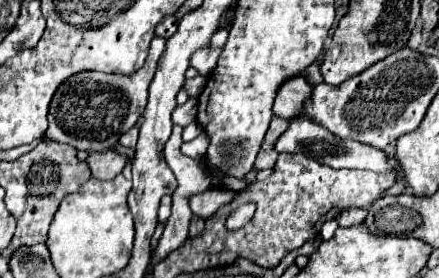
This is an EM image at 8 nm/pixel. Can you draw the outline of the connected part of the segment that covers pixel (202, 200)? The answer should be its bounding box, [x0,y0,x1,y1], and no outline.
[190,188,238,218]

